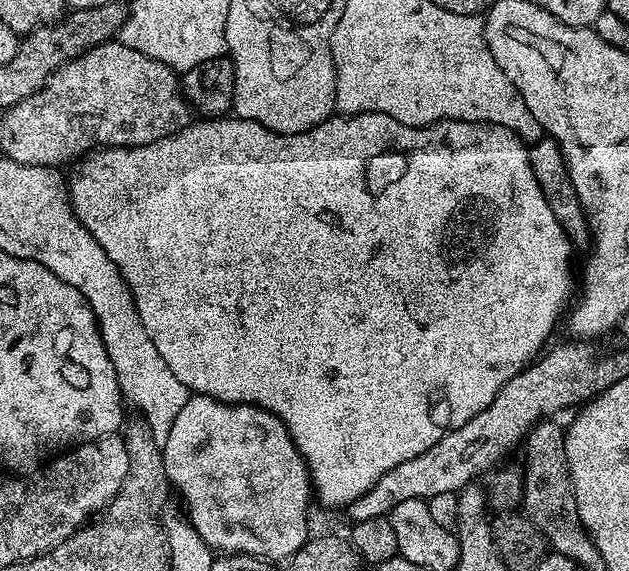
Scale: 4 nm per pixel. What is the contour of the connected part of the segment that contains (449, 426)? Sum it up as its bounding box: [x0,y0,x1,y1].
[67,114,575,507]

